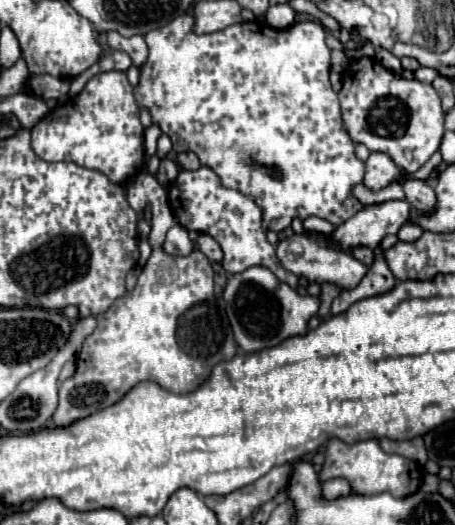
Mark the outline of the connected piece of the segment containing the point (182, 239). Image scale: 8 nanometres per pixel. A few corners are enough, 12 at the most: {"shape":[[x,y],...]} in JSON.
{"shape":[[181,224],[167,232],[163,250],[175,256],[189,256],[195,242]]}

